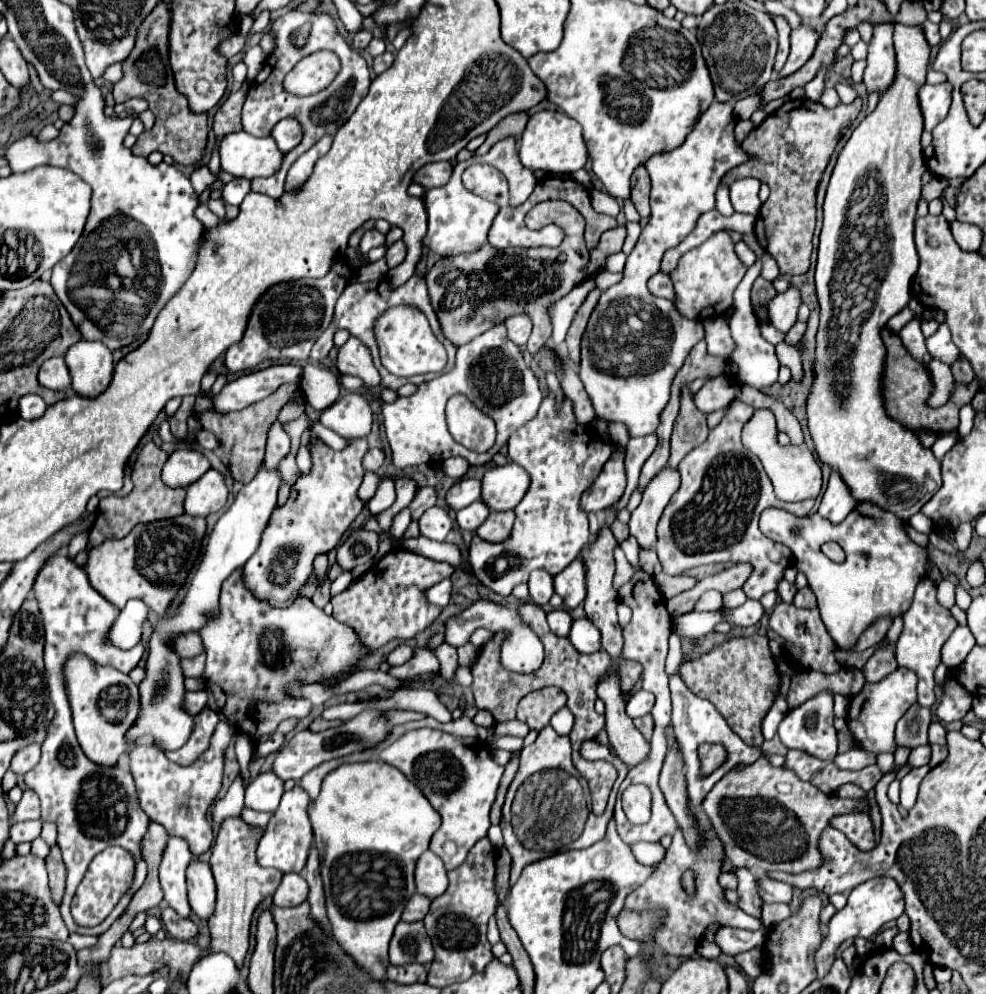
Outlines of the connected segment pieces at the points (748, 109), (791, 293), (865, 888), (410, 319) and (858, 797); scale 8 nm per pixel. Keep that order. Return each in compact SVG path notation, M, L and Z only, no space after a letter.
M753 95L753 97L745 97L741 99L737 105L735 105L735 119L749 119L755 111L767 111L767 113L773 113L775 109L779 109L781 105L785 103L785 99L777 99L777 101L771 101L771 103L763 103L759 95Z
M791 287L785 293L779 293L769 301L769 323L773 323L775 329L787 333L793 323L797 321L797 309L801 305L801 293L799 289Z
M877 877L877 879L869 879L869 883L861 883L857 885L851 893L849 893L849 901L847 905L837 911L831 917L831 923L827 925L827 935L823 937L819 949L815 951L815 969L819 977L825 977L829 973L829 967L835 961L835 953L837 947L847 941L847 939L855 939L855 937L865 937L871 939L885 923L897 919L903 913L903 895L901 889L897 887L897 883L893 883L893 879L889 877Z
M397 305L383 311L375 323L375 341L379 345L381 363L387 371L399 377L411 377L417 373L439 373L447 363L447 353L443 343L433 335L427 317L413 305Z
M841 785L841 787L837 787L835 789L835 795L837 797L847 797L847 799L855 799L855 801L865 801L865 797L867 797L867 793L861 789L861 787L857 787L857 785Z

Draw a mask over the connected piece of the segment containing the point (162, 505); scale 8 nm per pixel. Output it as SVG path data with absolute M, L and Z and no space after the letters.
M147 443L143 445L143 449L139 451L135 465L131 469L131 479L133 479L133 491L127 497L119 497L119 499L101 499L101 509L97 509L97 517L95 523L89 531L89 543L87 547L75 557L77 565L83 567L87 563L89 551L97 545L101 545L105 539L121 539L125 537L135 525L139 523L151 523L157 519L169 519L169 517L177 517L183 513L183 499L185 499L185 489L171 489L167 485L163 485L161 481L161 467L167 461L167 453L163 449L159 449L155 443Z

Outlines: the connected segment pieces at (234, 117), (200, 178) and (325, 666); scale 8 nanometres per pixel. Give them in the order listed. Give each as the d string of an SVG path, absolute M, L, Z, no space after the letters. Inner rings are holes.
M245 79L245 83L241 85L241 89L233 91L227 97L227 101L219 107L219 111L215 113L213 131L215 131L217 137L225 137L229 133L241 131L241 107L243 107L243 101L247 97L249 87L251 87L251 81Z
M205 171L205 173L193 173L193 175L191 175L191 183L195 185L195 191L197 191L197 193L205 191L205 187L207 187L213 179L215 179L215 177L211 177L209 171Z
M239 567L229 575L229 579L225 579L219 595L219 615L217 619L211 619L199 631L199 635L203 639L207 655L205 681L213 691L217 691L221 713L239 733L245 733L255 745L261 741L263 735L275 733L281 721L289 717L303 719L311 713L311 705L305 705L301 699L287 693L289 683L297 681L299 685L309 685L349 675L353 669L357 669L363 657L369 655L367 647L359 641L359 635L349 625L335 621L301 593L297 593L295 601L285 609L277 609L267 601L257 599L243 583L243 567ZM245 715L257 715L257 727L253 727L253 719L249 719L249 731L245 731Z

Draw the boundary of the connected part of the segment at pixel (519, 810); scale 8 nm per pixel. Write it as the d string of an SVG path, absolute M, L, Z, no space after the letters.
M547 725L539 731L539 737L535 739L533 745L523 747L521 757L519 757L517 775L511 781L507 795L505 795L503 819L501 819L505 849L513 857L511 885L519 879L525 865L551 857L555 853L565 853L569 849L585 849L605 837L609 819L613 817L613 805L616 804L621 781L625 779L629 769L617 755L611 755L607 745L601 745L595 740L584 742L580 753L588 761L605 759L613 763L615 769L619 771L619 777L609 796L607 809L599 817L594 817L592 811L587 813L587 805L590 805L591 796L589 791L585 791L588 786L584 786L584 780L582 783L577 769L571 763L569 737L555 733L555 729Z

